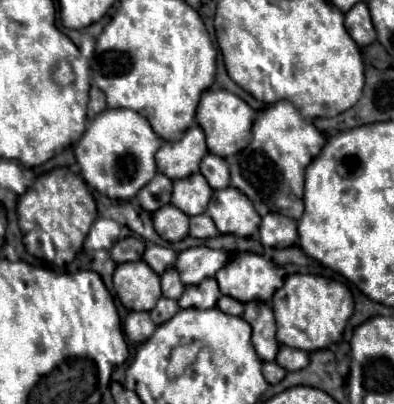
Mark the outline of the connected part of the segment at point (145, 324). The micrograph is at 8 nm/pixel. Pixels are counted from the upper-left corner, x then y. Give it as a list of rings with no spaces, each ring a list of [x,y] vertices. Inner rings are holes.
[[[130,312],[124,320],[124,332],[130,342],[144,342],[154,332],[156,324],[152,322],[148,312]]]

